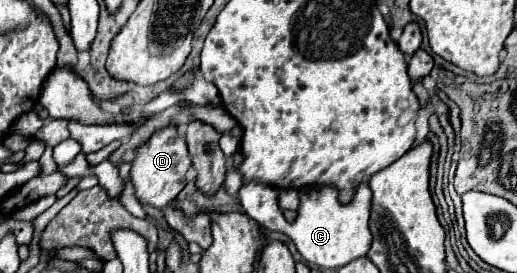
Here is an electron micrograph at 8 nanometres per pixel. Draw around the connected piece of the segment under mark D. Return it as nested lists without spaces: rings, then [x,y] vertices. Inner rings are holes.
[[[167,125],[155,131],[149,141],[145,141],[135,151],[135,159],[131,161],[131,181],[135,185],[135,195],[141,203],[149,203],[157,209],[167,207],[179,191],[185,187],[185,173],[191,167],[191,157],[187,153],[185,139],[177,135],[175,125]]]

